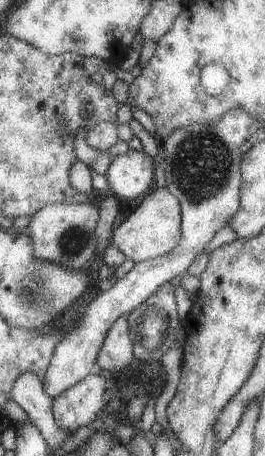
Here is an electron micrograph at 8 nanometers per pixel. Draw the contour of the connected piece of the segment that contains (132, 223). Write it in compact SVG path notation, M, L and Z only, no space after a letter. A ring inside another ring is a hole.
M166 187L155 188L117 229L112 232L111 244L125 255L127 260L137 264L172 252L181 241L183 231L183 210L176 194Z

